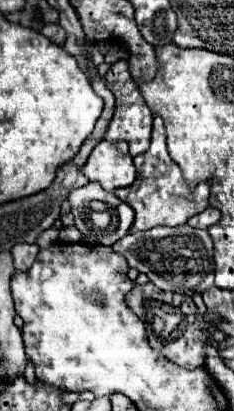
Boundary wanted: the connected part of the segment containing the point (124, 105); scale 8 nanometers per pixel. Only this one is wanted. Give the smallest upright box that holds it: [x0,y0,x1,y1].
[106,60,152,156]

